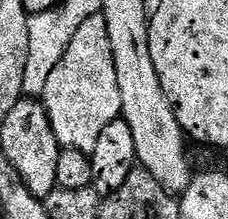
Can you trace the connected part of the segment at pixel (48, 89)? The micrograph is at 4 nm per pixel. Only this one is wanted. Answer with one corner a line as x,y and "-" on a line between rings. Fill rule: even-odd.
90,18
82,25
78,25
78,31
70,37
70,43
66,45
65,52
46,77
42,92
42,106
48,117
48,129
53,140
61,148
73,151
83,152
85,149
91,149
103,132
113,126
111,123
117,122
120,102
116,96
116,84
112,81
108,58
108,38
104,32
103,22

